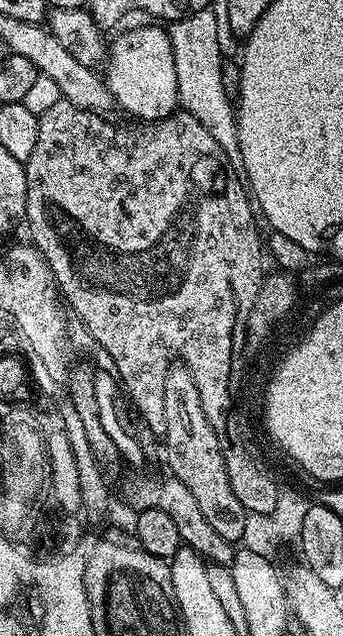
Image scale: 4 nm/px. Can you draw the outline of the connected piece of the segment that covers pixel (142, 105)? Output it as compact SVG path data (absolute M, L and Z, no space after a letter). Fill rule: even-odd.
M153 22L145 23L149 24L142 28L129 28L114 40L112 37L103 64L103 79L120 109L138 116L138 121L156 122L167 118L179 104L175 56L166 29Z

